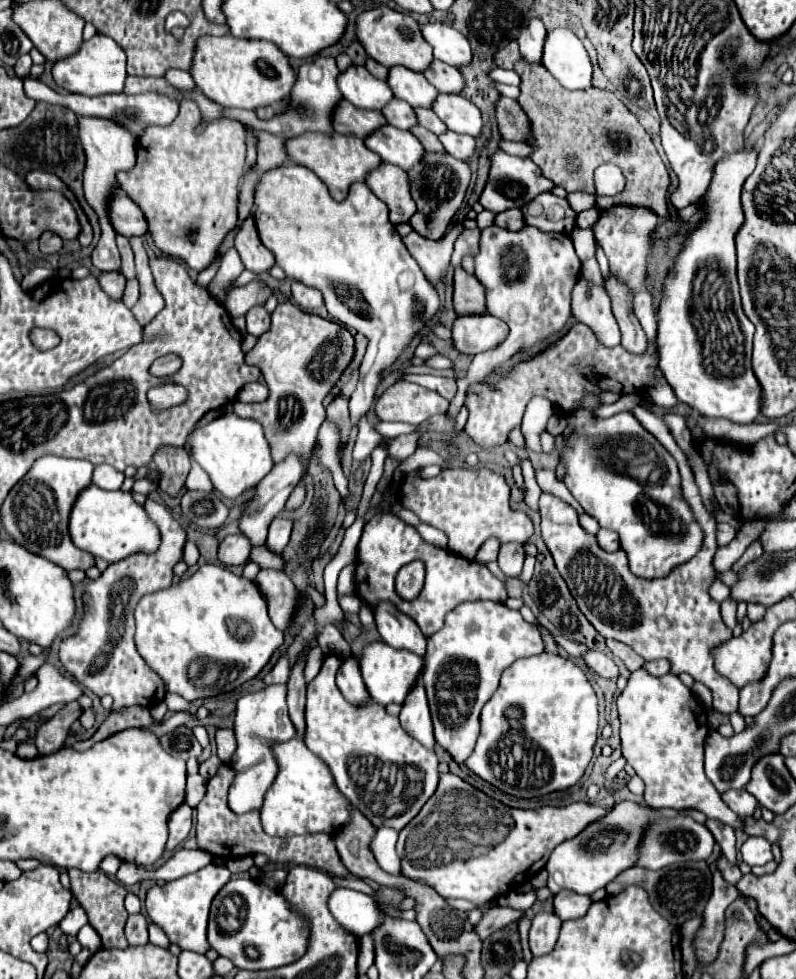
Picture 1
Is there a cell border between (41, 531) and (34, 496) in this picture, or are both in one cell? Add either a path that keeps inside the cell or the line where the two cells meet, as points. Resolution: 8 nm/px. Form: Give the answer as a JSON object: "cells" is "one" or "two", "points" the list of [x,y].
{"cells":"one","points":[[41,513]]}

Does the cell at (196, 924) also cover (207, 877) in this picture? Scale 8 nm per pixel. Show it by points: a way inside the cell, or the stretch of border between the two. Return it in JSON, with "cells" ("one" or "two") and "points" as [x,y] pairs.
{"cells":"one","points":[[196,912]]}

